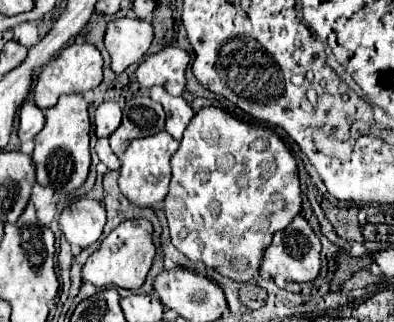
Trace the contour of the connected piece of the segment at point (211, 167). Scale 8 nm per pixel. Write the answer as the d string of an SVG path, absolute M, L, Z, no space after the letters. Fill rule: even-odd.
M203 107L185 129L181 147L171 157L171 167L173 177L169 193L163 201L163 211L175 249L181 251L187 259L201 261L219 275L225 275L233 281L253 279L273 233L285 229L301 211L297 163L287 151L284 140L279 139L269 128L239 121L215 107Z

